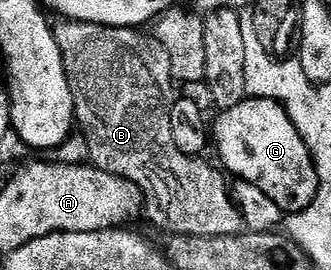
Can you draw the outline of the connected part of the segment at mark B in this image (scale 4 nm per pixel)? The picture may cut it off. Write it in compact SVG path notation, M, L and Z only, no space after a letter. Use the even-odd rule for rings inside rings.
M62 19L55 22L53 28L68 85L72 89L74 117L81 135L88 141L89 162L101 171L119 175L136 184L142 191L145 218L167 227L167 232L208 237L239 234L244 226L231 196L231 188L228 183L226 185L227 176L217 166L214 168L212 164L205 163L205 158L180 153L170 136L170 108L175 84L170 73L172 61L168 61L168 49L164 49L153 34L146 32L145 35L145 30L137 27L109 27Z

